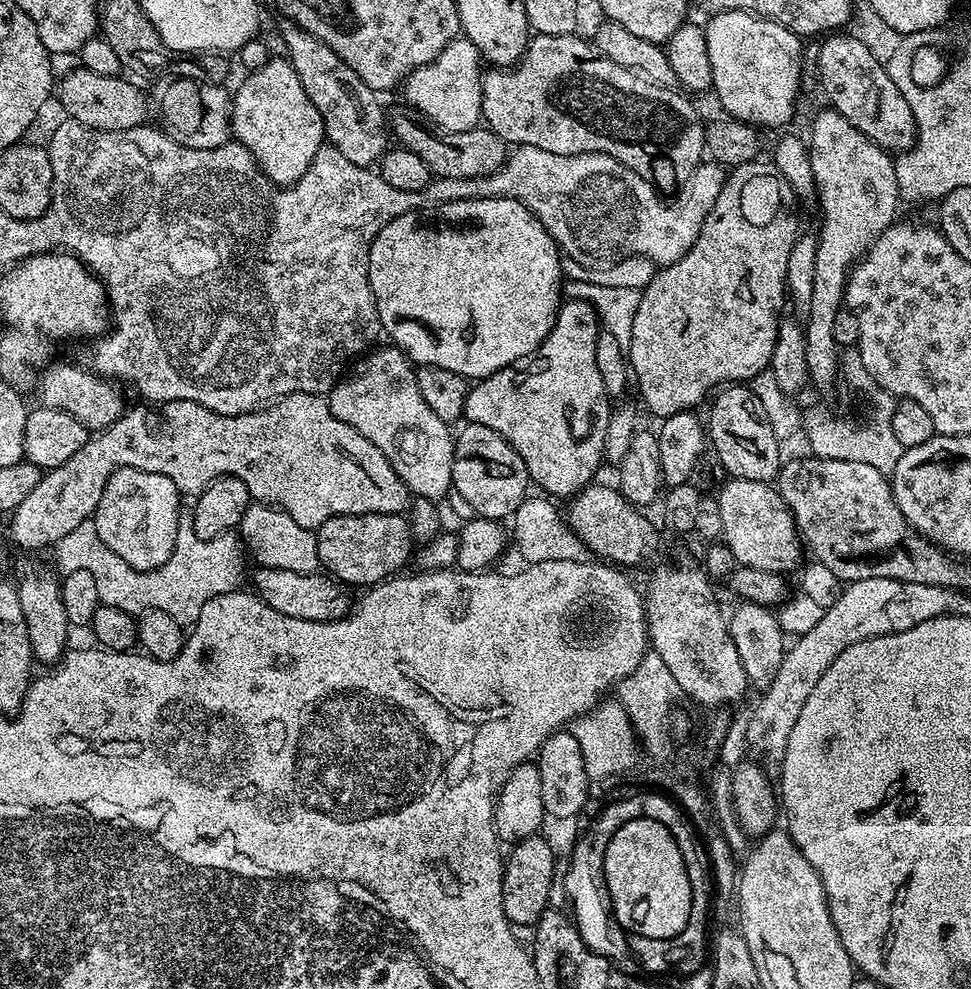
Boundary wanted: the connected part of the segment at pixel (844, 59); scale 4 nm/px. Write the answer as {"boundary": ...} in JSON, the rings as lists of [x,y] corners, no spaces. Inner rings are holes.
{"boundary":[[[844,34],[825,35],[819,41],[820,53],[816,56],[820,84],[828,95],[827,103],[885,152],[908,151],[916,143],[916,123],[906,98],[902,98],[902,90],[890,82],[887,67],[858,37],[840,35]]]}

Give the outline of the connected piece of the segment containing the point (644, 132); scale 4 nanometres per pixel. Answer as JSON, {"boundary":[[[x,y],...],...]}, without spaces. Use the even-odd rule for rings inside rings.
{"boundary":[[[573,34],[571,36],[542,36],[533,35],[528,42],[528,48],[524,57],[510,68],[493,67],[485,71],[482,76],[482,110],[480,111],[483,123],[491,128],[494,134],[498,134],[505,145],[515,146],[517,144],[529,144],[538,146],[538,150],[550,150],[550,154],[586,154],[587,152],[601,152],[634,170],[643,180],[648,180],[652,187],[661,194],[676,194],[688,183],[690,174],[705,159],[705,121],[700,121],[700,112],[691,104],[689,97],[683,91],[674,88],[663,88],[654,82],[650,82],[644,76],[636,72],[626,70],[618,66],[618,62],[610,62],[610,58],[601,56],[595,47],[583,35]]]}

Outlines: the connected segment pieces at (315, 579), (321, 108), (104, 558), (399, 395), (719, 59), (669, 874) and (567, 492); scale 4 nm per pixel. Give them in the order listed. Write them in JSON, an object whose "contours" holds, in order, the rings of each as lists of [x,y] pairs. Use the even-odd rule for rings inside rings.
{"contours":[[[[257,567],[254,574],[255,591],[261,601],[273,612],[303,620],[342,620],[353,611],[354,596],[339,580],[327,575],[307,572],[295,573],[292,570],[275,570],[274,567]]],[[[288,22],[284,28],[284,48],[286,59],[306,90],[306,98],[314,102],[318,114],[322,114],[324,135],[327,143],[343,154],[354,166],[372,168],[390,148],[390,128],[386,123],[386,112],[380,109],[381,97],[330,46],[323,44],[317,36],[311,36],[297,24]]],[[[91,519],[82,522],[62,542],[54,545],[56,564],[61,573],[86,570],[91,573],[97,587],[100,604],[114,606],[123,612],[143,614],[150,610],[166,610],[182,626],[196,623],[198,614],[210,598],[218,594],[235,592],[244,580],[244,560],[246,549],[235,531],[222,534],[218,538],[203,540],[194,534],[191,519],[181,519],[178,538],[170,558],[153,572],[134,570],[118,554],[114,554],[96,536],[96,525]]],[[[376,346],[367,354],[361,355],[337,380],[336,384],[326,393],[326,399],[334,418],[338,422],[346,422],[346,426],[354,426],[362,438],[370,438],[382,454],[388,456],[389,462],[394,466],[398,478],[402,478],[413,497],[421,496],[427,500],[443,501],[452,488],[452,463],[454,462],[453,429],[422,399],[416,381],[416,368],[411,360],[395,346],[380,348]]],[[[738,10],[707,17],[703,30],[710,53],[710,70],[714,70],[712,92],[720,99],[721,106],[725,108],[723,111],[733,120],[744,121],[761,129],[776,128],[786,123],[796,112],[796,95],[800,92],[801,37],[786,26],[767,20],[765,16]]],[[[659,819],[631,820],[609,836],[602,861],[602,883],[612,915],[625,933],[675,941],[690,918],[691,884],[682,852]]],[[[565,299],[556,314],[550,334],[527,363],[498,370],[475,381],[468,390],[464,420],[470,424],[490,426],[490,430],[502,434],[502,438],[506,438],[506,442],[510,442],[510,446],[514,446],[514,450],[522,454],[529,481],[535,487],[537,484],[541,493],[552,498],[571,498],[587,488],[593,483],[595,476],[592,475],[599,470],[605,459],[603,442],[610,413],[610,397],[604,391],[595,358],[595,340],[601,331],[596,312],[591,305],[584,300]]]]}

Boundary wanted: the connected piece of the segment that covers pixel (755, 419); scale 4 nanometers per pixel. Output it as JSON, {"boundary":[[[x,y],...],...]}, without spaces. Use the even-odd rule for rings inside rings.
{"boundary":[[[743,383],[721,387],[711,397],[711,404],[708,420],[706,416],[706,436],[727,475],[737,480],[775,481],[782,467],[782,444],[774,436],[766,410],[751,387]]]}

